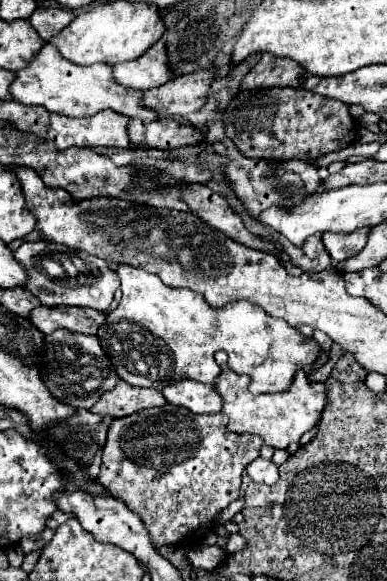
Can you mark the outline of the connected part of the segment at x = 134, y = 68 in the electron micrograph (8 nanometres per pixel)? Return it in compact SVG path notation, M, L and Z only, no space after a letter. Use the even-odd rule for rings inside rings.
M161 39L153 43L141 57L113 65L113 79L123 87L135 85L135 89L141 91L159 87L173 79L173 75L167 75L167 55Z

